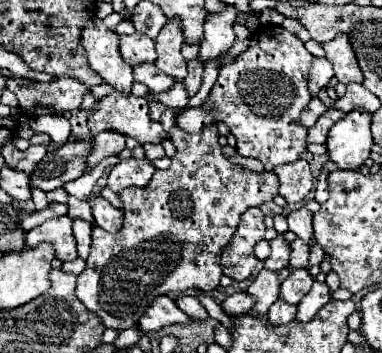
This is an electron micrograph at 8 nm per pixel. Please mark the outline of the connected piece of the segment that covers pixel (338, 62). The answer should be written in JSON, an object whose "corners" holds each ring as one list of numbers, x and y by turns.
{"corners":[[338,34,334,40,320,44,326,52,326,58,332,62,334,66,334,76,342,82,342,84,350,84,350,82,362,82,362,70,358,66,356,54,352,50,352,44,348,40,346,34]]}

